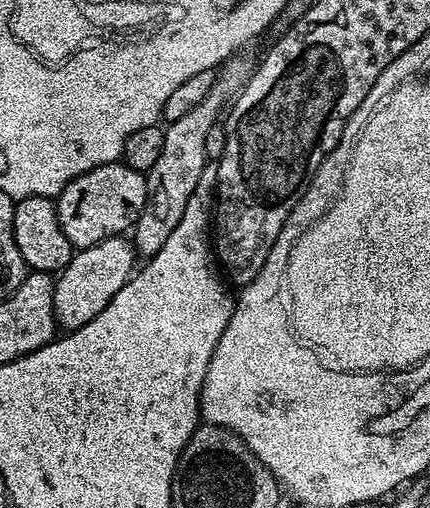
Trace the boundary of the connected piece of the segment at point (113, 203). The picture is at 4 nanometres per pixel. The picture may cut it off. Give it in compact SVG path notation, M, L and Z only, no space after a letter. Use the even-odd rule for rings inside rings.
M124 162L96 166L80 174L56 197L60 230L75 250L96 246L113 236L129 233L146 208L146 177Z

